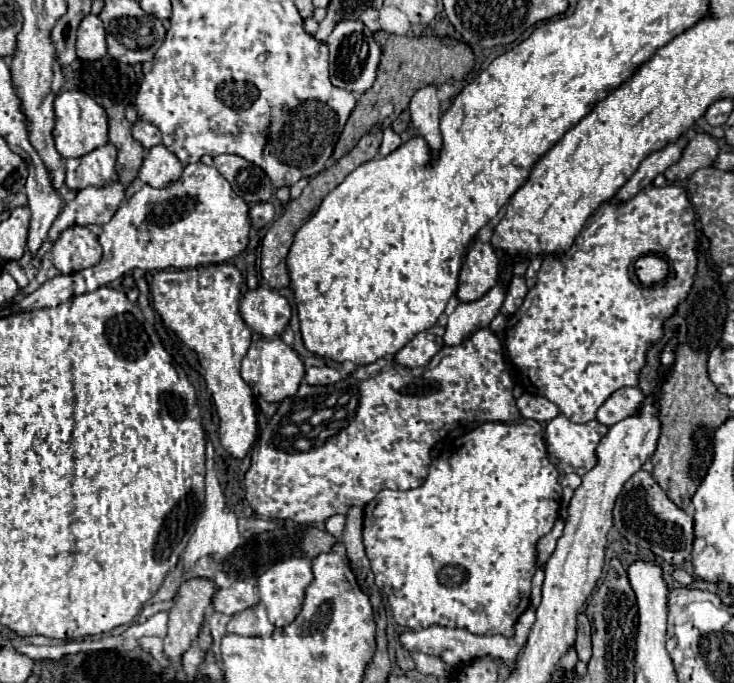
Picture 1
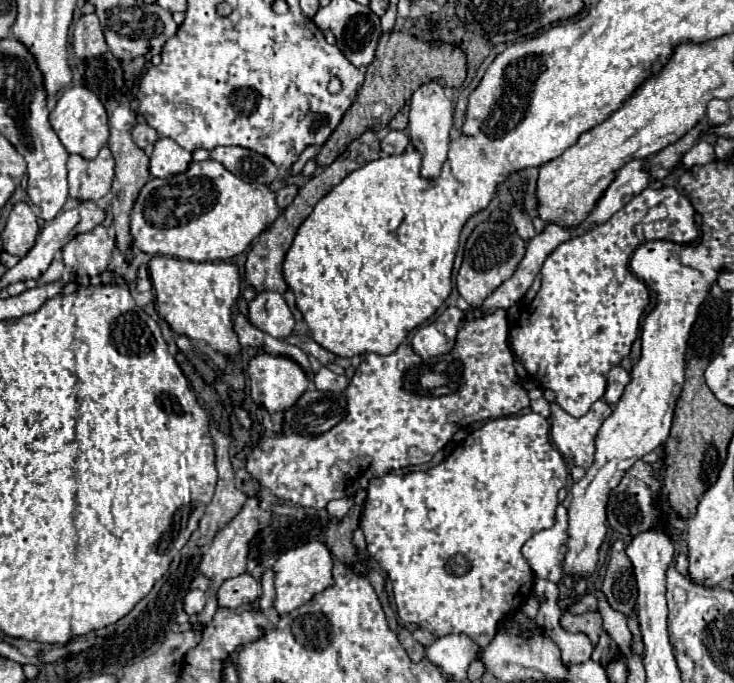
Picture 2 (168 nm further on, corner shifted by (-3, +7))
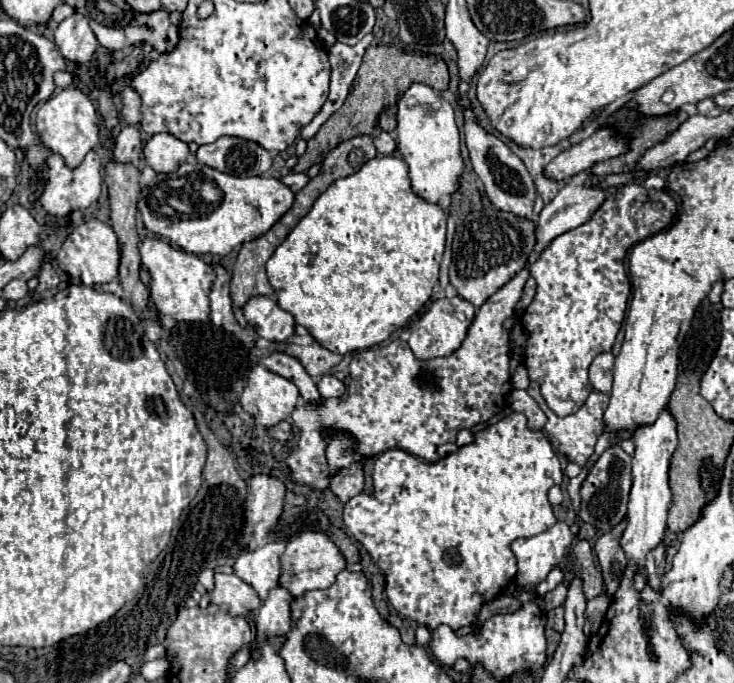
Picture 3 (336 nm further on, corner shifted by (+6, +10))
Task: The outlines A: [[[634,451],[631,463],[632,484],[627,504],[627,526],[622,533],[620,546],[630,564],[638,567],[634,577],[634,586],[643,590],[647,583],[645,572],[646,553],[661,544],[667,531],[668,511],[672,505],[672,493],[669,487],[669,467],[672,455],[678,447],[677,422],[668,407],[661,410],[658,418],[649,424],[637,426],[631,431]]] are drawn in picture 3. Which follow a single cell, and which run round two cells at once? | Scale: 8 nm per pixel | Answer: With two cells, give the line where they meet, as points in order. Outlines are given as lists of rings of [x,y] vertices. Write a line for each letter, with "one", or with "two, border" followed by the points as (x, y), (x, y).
A: one

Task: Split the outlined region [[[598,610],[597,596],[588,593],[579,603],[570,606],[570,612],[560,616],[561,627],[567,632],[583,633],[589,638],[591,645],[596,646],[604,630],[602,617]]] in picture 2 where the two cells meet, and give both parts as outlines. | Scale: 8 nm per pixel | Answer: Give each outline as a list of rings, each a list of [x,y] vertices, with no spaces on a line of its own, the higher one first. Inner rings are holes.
[[[591,593],[586,594],[579,603],[570,606],[572,614],[583,614],[585,612],[595,612],[599,610],[599,600],[597,596]]]
[[[598,611],[585,612],[583,614],[572,614],[567,612],[560,616],[561,627],[567,632],[583,633],[589,638],[591,645],[596,646],[600,636],[602,636],[603,621]]]

